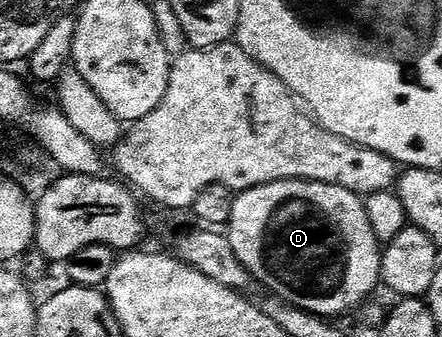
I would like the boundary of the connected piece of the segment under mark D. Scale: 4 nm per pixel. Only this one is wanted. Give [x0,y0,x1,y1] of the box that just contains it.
[227,180,383,318]

